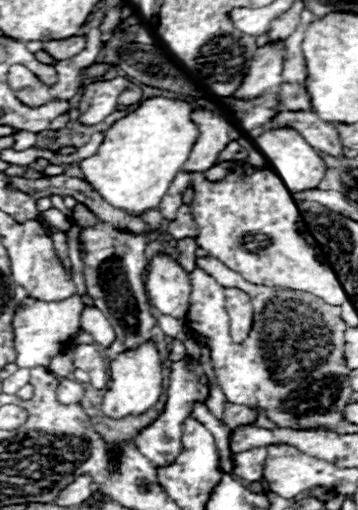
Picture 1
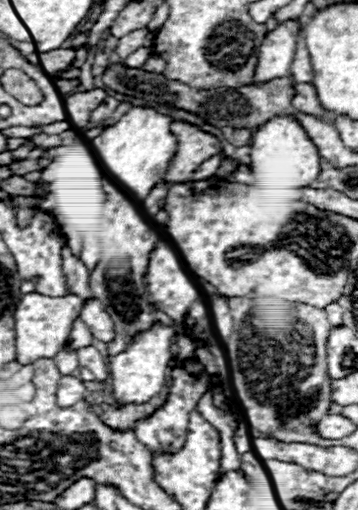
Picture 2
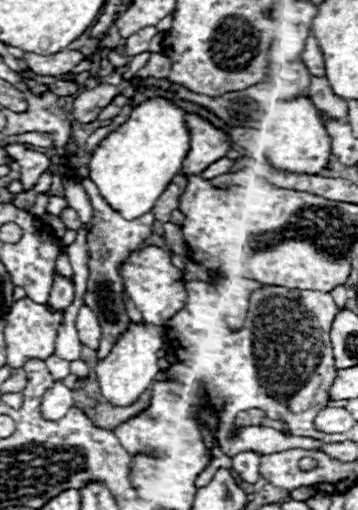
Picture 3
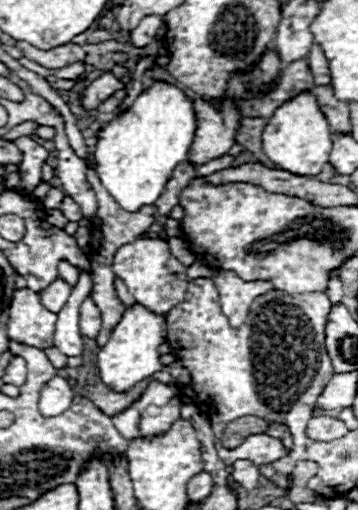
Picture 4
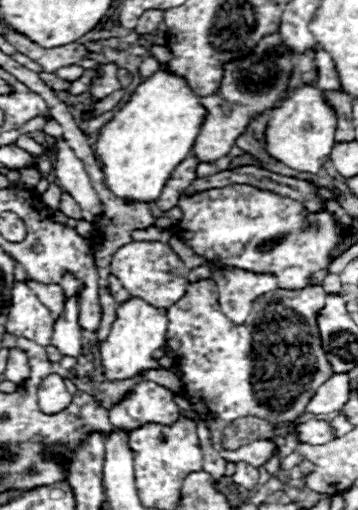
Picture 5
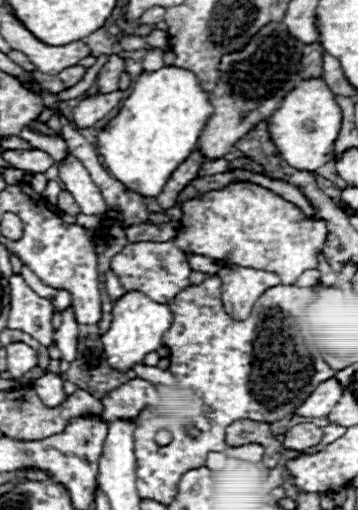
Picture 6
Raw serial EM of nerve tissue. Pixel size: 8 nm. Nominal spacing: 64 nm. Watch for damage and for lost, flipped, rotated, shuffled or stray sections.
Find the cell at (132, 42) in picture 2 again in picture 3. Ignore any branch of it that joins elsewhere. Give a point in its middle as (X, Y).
(139, 43)

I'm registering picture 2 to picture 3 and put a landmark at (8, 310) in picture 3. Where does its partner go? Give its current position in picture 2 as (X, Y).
(16, 302)

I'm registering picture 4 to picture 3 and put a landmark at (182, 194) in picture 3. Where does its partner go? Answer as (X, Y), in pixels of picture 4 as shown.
(183, 189)

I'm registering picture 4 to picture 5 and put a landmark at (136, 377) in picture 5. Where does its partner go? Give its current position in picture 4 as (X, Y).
(136, 377)

